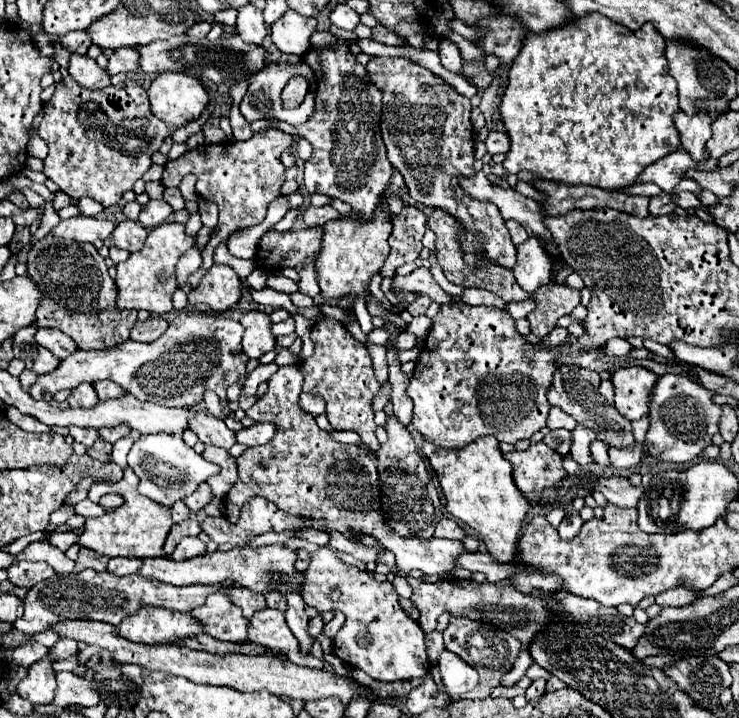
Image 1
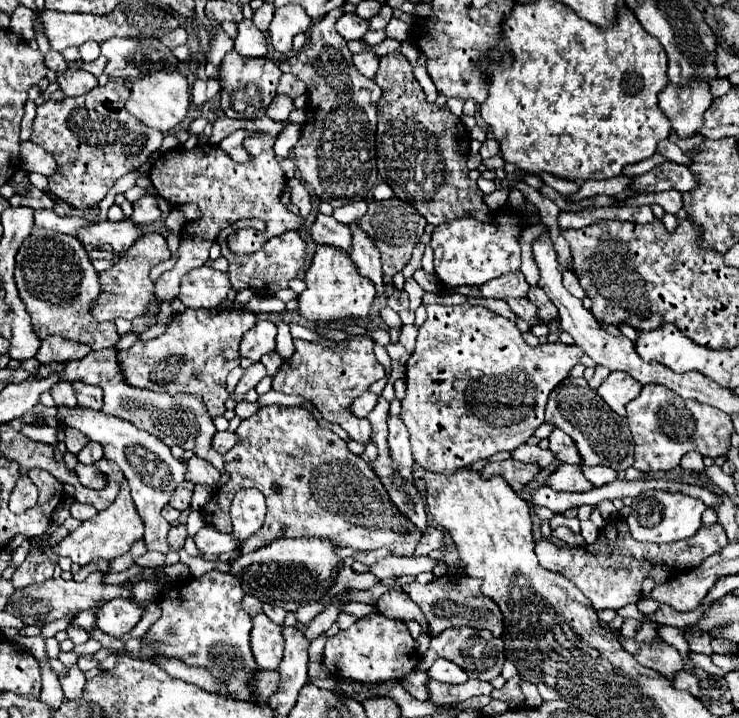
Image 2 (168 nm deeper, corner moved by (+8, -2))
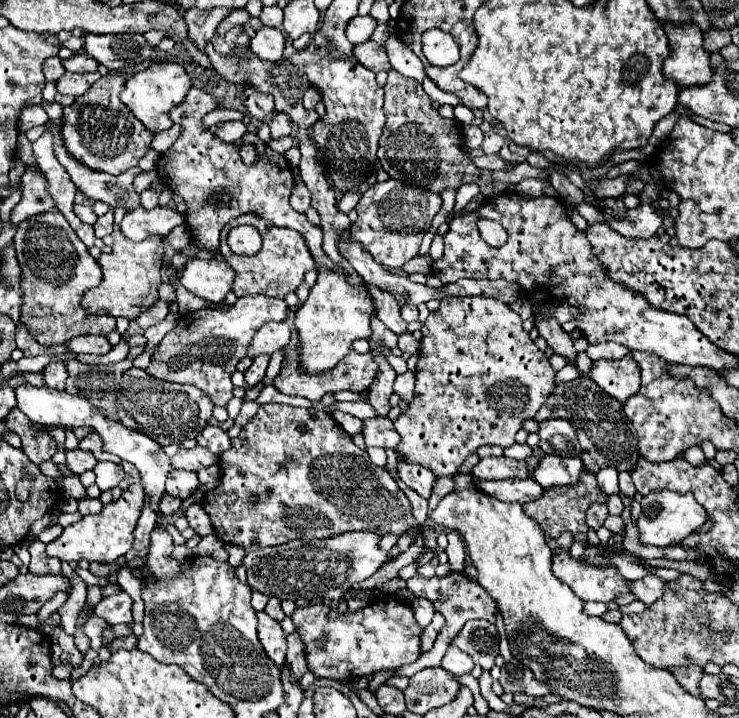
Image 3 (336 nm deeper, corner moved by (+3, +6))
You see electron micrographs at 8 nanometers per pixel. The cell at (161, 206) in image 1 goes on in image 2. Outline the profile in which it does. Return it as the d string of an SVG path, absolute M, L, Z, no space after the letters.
M141 197L137 203L133 203L131 219L137 225L149 225L149 223L157 221L159 215L161 215L161 211L157 207L157 199L155 197Z

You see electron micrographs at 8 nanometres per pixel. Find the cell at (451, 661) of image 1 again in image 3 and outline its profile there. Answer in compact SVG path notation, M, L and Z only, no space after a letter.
M450 647L450 649L446 651L444 659L442 659L442 667L444 667L446 671L450 671L452 675L466 675L466 673L472 671L474 663L472 663L472 659L468 657L468 653L464 653L464 651L456 649L456 647Z

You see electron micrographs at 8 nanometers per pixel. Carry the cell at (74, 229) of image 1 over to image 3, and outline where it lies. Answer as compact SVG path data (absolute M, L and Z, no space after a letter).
M142 205L124 215L120 231L128 241L144 241L148 235L166 237L176 225L184 223L184 213L170 207L144 209Z

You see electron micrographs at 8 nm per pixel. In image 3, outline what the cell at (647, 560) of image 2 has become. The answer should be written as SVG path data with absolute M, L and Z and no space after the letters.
M556 549L552 553L552 573L584 601L610 603L622 593L630 593L632 581L624 579L614 565L586 563L576 559L568 549Z

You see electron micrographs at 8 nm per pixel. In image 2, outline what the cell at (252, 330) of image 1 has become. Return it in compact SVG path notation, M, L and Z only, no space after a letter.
M257 321L257 325L243 335L241 341L241 367L247 369L257 363L265 353L275 351L277 327L271 321Z

